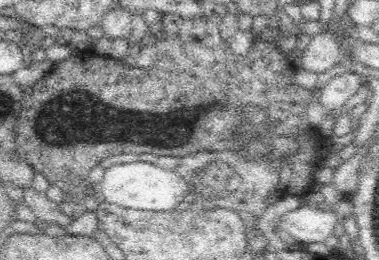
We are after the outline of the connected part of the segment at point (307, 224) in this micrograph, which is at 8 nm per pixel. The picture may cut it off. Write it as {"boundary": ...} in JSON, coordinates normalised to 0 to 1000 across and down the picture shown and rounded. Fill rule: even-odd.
{"boundary":[[[807,788],[749,823],[728,869],[744,904],[763,900],[797,938],[876,935],[884,869],[902,854],[900,831],[879,808],[842,812],[826,788]]]}

